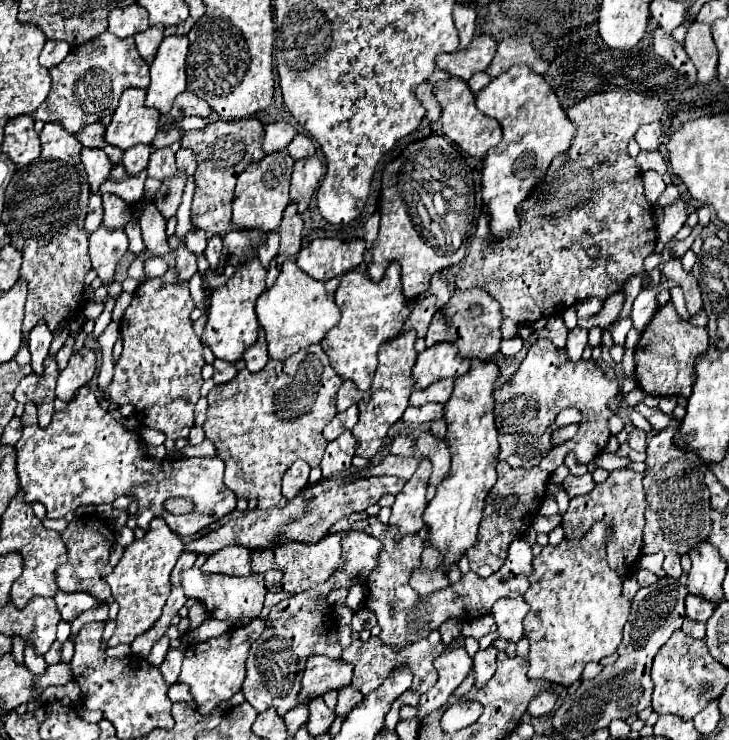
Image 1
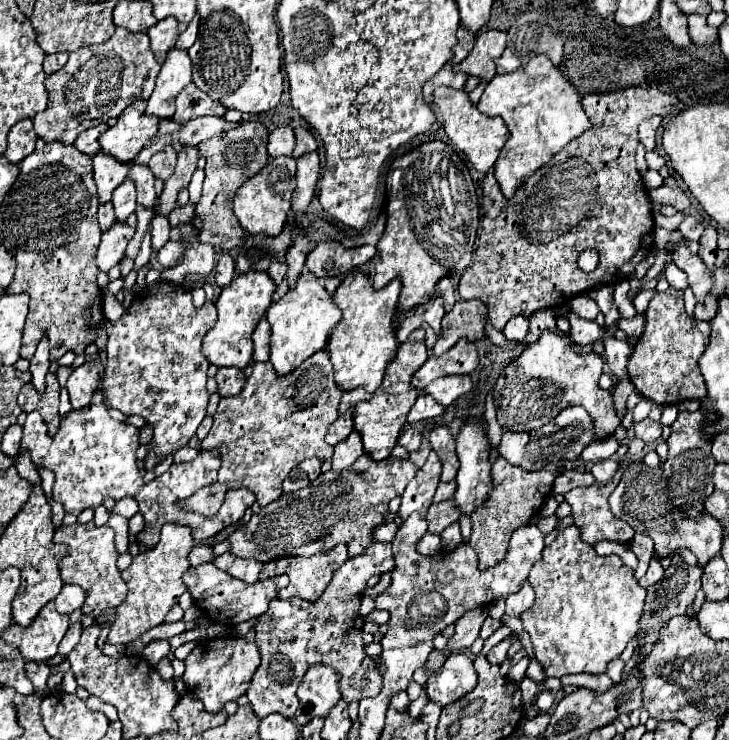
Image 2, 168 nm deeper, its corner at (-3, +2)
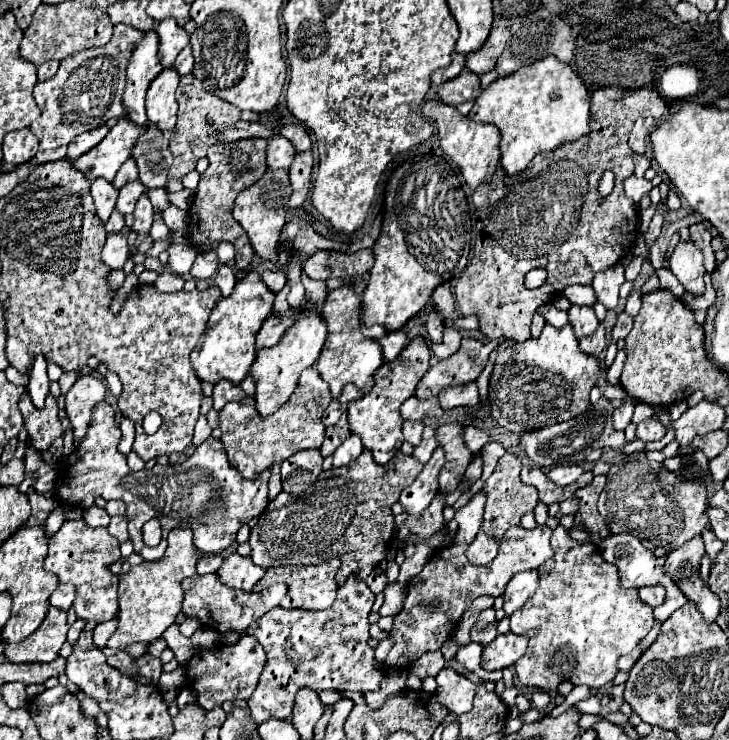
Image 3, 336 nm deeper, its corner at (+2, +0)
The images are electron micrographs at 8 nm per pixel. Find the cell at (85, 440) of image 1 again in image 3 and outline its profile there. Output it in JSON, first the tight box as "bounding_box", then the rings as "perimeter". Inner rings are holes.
{"bounding_box":[57,400,269,560],"perimeter":[[[105,400],[93,408],[93,424],[89,424],[85,440],[75,442],[75,450],[61,462],[63,468],[59,468],[57,498],[63,504],[79,506],[83,510],[89,510],[99,496],[105,500],[123,500],[127,504],[129,539],[141,558],[159,560],[167,548],[165,538],[173,528],[191,528],[195,548],[205,554],[217,554],[235,542],[237,530],[245,522],[265,510],[269,502],[269,472],[263,472],[263,476],[257,480],[241,478],[241,474],[229,466],[221,440],[215,438],[207,438],[207,446],[197,446],[191,458],[175,466],[171,488],[163,488],[163,482],[169,482],[169,478],[149,478],[147,470],[133,472],[127,466],[125,456],[117,450],[121,430],[113,416],[115,412]],[[151,518],[157,518],[163,530],[161,544],[155,548],[145,546],[141,540],[141,526]]]}

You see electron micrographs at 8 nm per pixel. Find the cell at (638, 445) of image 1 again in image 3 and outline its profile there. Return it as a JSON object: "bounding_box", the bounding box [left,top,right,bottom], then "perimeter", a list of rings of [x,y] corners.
{"bounding_box":[637,418,665,442],"perimeter":[[[649,418],[649,420],[637,424],[637,438],[643,442],[661,440],[663,436],[665,436],[665,428],[657,418]]]}

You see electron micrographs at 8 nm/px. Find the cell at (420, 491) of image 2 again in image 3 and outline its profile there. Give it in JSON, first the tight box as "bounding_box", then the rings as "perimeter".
{"bounding_box":[401,448,445,516],"perimeter":[[[437,448],[431,456],[431,460],[423,466],[421,474],[413,480],[413,484],[409,484],[403,492],[401,492],[401,506],[405,508],[407,514],[411,516],[421,516],[423,510],[431,504],[431,500],[435,498],[435,494],[439,492],[437,486],[437,474],[445,464],[445,454],[441,448]]]}

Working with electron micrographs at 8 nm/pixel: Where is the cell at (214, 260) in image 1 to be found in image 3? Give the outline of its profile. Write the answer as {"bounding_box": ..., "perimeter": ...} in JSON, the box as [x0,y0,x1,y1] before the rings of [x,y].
{"bounding_box":[215,264,237,296],"perimeter":[[[221,264],[217,274],[215,274],[215,286],[221,290],[221,294],[229,296],[233,292],[235,282],[237,282],[237,278],[233,274],[233,268],[229,264]]]}

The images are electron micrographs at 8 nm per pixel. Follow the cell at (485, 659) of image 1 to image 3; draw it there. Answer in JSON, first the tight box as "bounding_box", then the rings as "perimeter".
{"bounding_box":[481,632,527,670],"perimeter":[[[513,632],[497,636],[491,644],[485,646],[481,668],[483,670],[501,670],[505,666],[515,664],[527,648],[527,640],[523,636],[515,636]]]}

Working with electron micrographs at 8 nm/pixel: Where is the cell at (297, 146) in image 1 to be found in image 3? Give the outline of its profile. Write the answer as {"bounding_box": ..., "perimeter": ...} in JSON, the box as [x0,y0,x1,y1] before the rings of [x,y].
{"bounding_box":[281,124,311,152],"perimeter":[[[291,124],[291,126],[281,128],[281,136],[285,136],[295,146],[297,152],[311,150],[311,138],[309,138],[305,126],[301,126],[301,124]]]}

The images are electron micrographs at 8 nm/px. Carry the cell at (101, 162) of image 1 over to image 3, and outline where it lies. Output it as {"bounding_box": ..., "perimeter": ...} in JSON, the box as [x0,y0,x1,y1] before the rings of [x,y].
{"bounding_box":[91,180,117,222],"perimeter":[[[93,180],[91,182],[91,196],[95,200],[95,208],[97,208],[97,216],[107,222],[107,218],[111,216],[113,208],[115,208],[115,202],[117,202],[117,190],[111,182],[107,180]]]}

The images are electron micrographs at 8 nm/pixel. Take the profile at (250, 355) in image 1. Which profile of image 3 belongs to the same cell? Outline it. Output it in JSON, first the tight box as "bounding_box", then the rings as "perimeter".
{"bounding_box":[257,314,293,350],"perimeter":[[[269,314],[269,318],[265,320],[265,324],[261,326],[259,334],[257,334],[257,350],[261,348],[269,348],[273,344],[279,342],[281,334],[293,324],[293,318],[287,316],[287,314],[281,314],[281,316],[275,316],[275,314]]]}

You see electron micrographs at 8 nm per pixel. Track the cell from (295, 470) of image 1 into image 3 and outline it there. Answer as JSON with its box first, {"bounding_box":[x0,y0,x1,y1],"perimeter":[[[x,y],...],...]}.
{"bounding_box":[281,450,323,494],"perimeter":[[[301,450],[287,458],[281,466],[283,492],[301,494],[305,492],[321,474],[323,456],[319,450]]]}

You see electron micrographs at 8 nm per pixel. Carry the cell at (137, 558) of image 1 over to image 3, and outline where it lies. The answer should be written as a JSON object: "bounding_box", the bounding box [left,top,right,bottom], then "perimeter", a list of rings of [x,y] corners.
{"bounding_box":[107,528,199,650],"perimeter":[[[177,528],[167,536],[165,556],[157,562],[141,562],[133,566],[127,574],[119,576],[119,614],[117,630],[107,640],[107,648],[123,650],[131,642],[151,642],[159,638],[167,626],[171,626],[181,610],[183,588],[181,580],[195,576],[195,564],[199,560],[199,550],[193,546],[193,534],[189,528]]]}

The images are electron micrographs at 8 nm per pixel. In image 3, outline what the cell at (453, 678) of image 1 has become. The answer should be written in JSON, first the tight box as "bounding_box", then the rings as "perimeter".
{"bounding_box":[435,668,475,714],"perimeter":[[[443,668],[437,674],[437,690],[435,696],[439,704],[443,704],[449,712],[465,714],[469,712],[475,696],[475,684],[453,668]]]}

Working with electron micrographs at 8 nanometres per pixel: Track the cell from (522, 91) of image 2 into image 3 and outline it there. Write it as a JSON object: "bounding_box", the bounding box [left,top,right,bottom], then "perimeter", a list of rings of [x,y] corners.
{"bounding_box":[469,56,589,176],"perimeter":[[[547,56],[507,78],[491,82],[475,100],[469,118],[499,128],[501,166],[507,176],[513,176],[525,170],[539,152],[549,152],[589,134],[589,106],[589,90],[573,68],[559,62],[555,56]]]}

